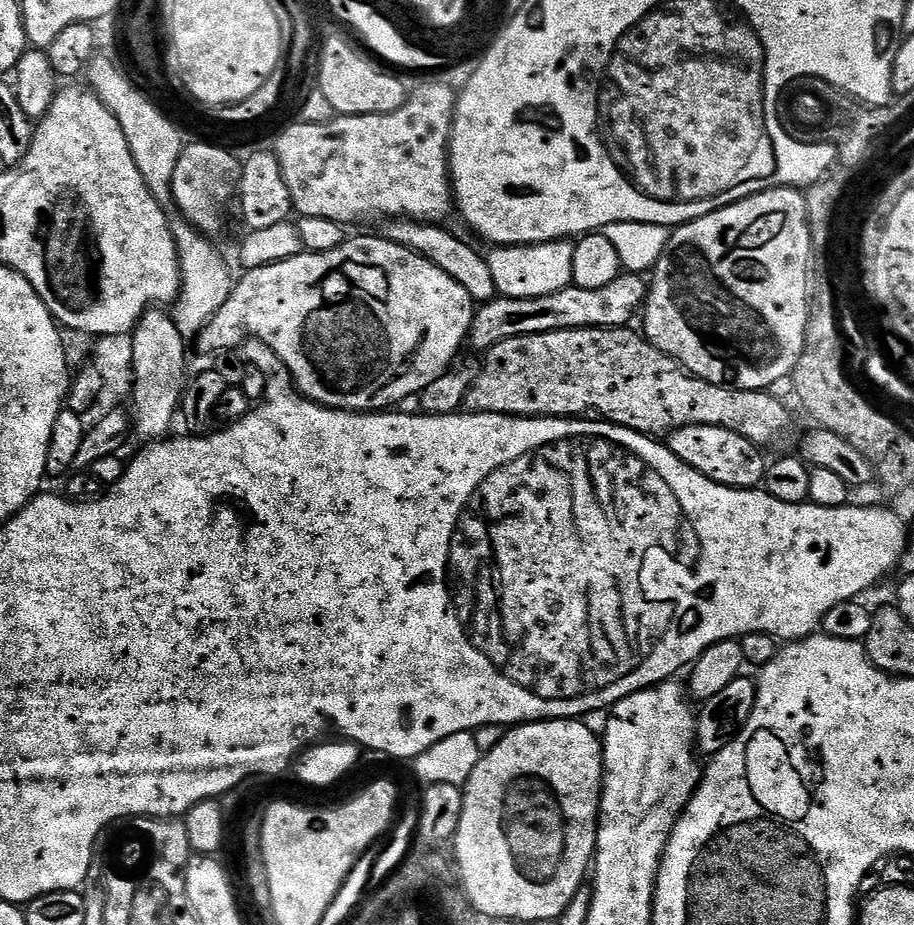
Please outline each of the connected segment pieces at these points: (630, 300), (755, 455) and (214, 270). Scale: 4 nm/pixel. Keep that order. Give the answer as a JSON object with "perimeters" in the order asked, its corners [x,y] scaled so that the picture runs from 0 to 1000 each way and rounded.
{"perimeters":[[[[679,296],[667,305],[667,309],[659,309],[659,314],[637,314],[629,309],[623,309],[611,314],[606,318],[597,318],[589,322],[558,322],[544,319],[540,324],[533,324],[520,334],[514,356],[514,372],[525,383],[533,382],[534,377],[543,372],[554,370],[558,365],[568,363],[583,363],[584,361],[597,361],[609,359],[616,355],[682,355],[688,349],[691,341],[701,336],[709,318],[710,308],[706,299],[700,296]]],[[[752,458],[730,468],[729,479],[734,489],[746,498],[766,510],[774,519],[793,523],[800,528],[830,529],[836,521],[838,496],[833,481],[817,476],[803,465],[776,458]]],[[[200,236],[189,237],[187,243],[197,280],[197,322],[190,330],[190,345],[202,365],[214,365],[252,322],[256,297],[254,298],[248,283],[241,278],[240,270],[232,265],[235,263],[229,256],[214,250]]]]}

